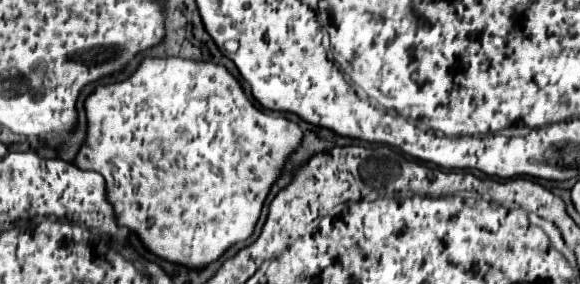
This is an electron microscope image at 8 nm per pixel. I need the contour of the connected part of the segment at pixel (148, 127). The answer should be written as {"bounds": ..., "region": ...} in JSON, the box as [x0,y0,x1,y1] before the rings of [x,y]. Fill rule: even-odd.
{"bounds":[77,58,303,268],"region":[[[143,58],[141,64],[137,66],[137,70],[121,80],[121,82],[113,82],[113,84],[99,84],[83,102],[85,106],[85,116],[87,116],[87,138],[79,148],[77,154],[77,166],[83,170],[93,170],[97,174],[101,174],[105,178],[105,192],[107,192],[107,200],[113,206],[115,212],[115,220],[119,226],[125,226],[129,230],[133,230],[139,240],[143,242],[143,246],[173,264],[181,264],[187,268],[207,268],[211,262],[219,260],[231,246],[235,246],[237,242],[247,240],[253,234],[253,228],[261,216],[261,206],[273,186],[273,182],[281,176],[283,166],[287,162],[287,158],[299,150],[301,142],[303,142],[303,130],[287,120],[280,112],[272,112],[269,110],[261,110],[257,108],[245,94],[243,86],[239,84],[239,80],[221,64],[213,64],[213,62],[195,62],[195,60],[183,60],[183,58]],[[133,190],[145,192],[149,190],[151,194],[143,194],[147,196],[147,200],[135,204],[133,202]],[[167,190],[179,190],[179,200],[167,192]]]}

